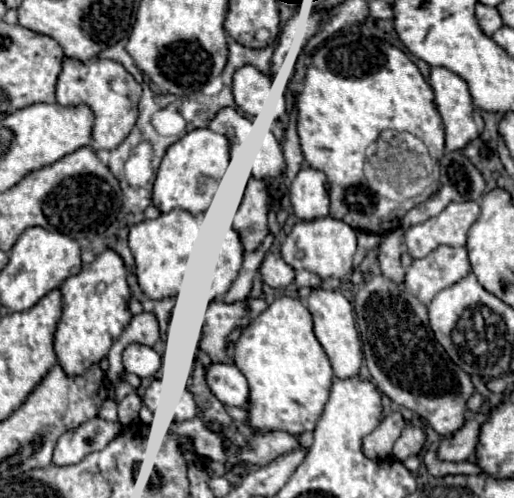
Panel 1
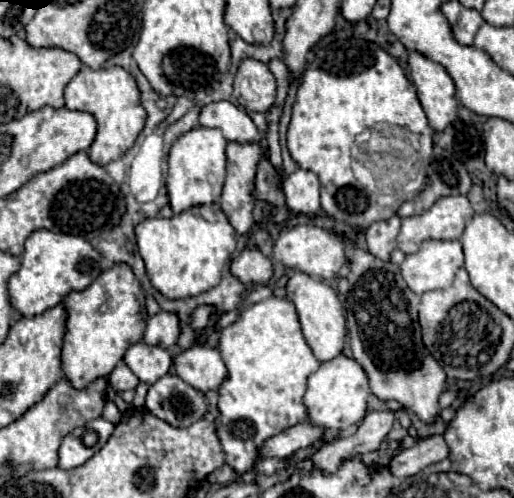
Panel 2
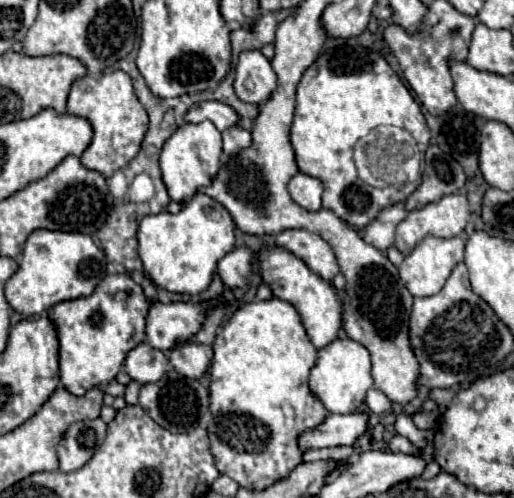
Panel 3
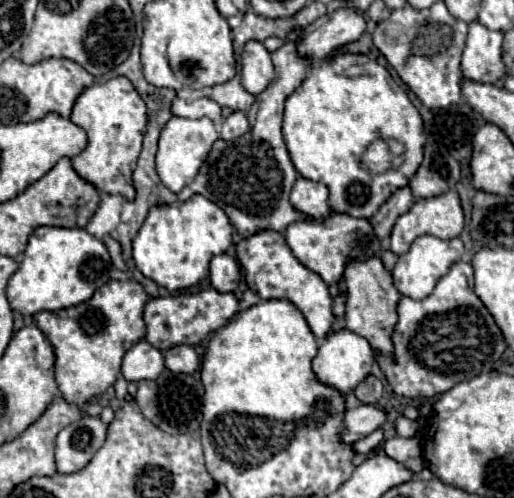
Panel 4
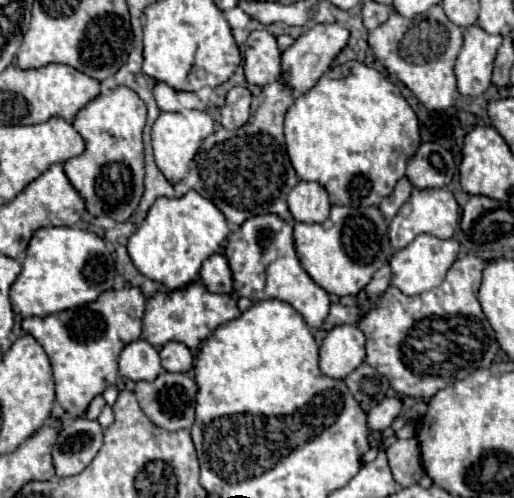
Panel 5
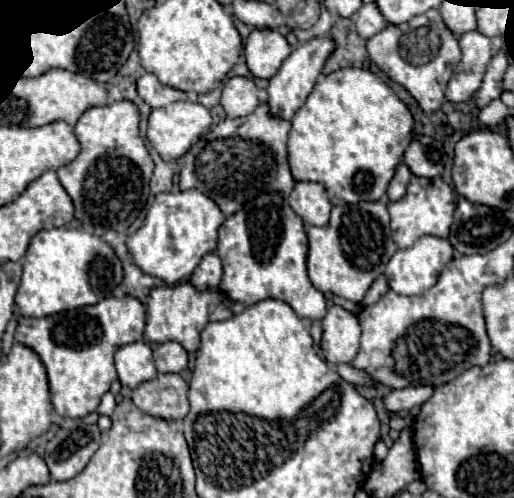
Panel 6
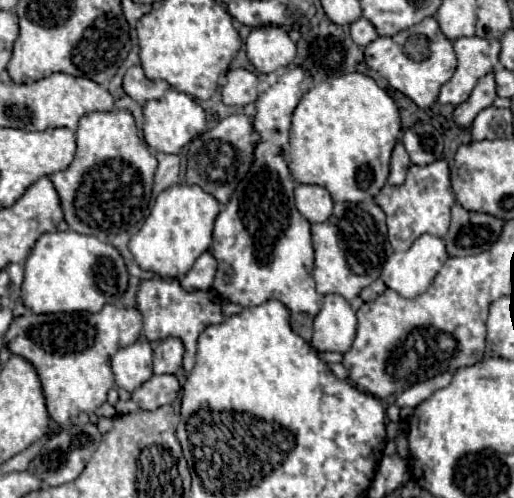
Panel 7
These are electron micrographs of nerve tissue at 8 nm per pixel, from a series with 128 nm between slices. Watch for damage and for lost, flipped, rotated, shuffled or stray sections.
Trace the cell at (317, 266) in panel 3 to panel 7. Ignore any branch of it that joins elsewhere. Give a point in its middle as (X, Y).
(351, 247)

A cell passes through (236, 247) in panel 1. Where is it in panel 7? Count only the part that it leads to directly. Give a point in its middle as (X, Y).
(178, 231)

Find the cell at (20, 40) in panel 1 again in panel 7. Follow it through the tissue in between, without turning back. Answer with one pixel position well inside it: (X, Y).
(59, 101)

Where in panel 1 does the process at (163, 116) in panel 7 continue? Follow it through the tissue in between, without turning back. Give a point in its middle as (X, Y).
(191, 174)

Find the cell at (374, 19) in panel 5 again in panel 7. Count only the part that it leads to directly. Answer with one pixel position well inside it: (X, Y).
(364, 33)

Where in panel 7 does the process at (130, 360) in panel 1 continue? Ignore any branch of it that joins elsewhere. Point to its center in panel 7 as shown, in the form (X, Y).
(132, 365)

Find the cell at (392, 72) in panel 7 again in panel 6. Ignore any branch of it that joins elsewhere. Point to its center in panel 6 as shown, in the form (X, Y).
(422, 55)

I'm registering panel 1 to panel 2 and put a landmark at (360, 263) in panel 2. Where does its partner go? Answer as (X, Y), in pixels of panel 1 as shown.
(367, 265)

